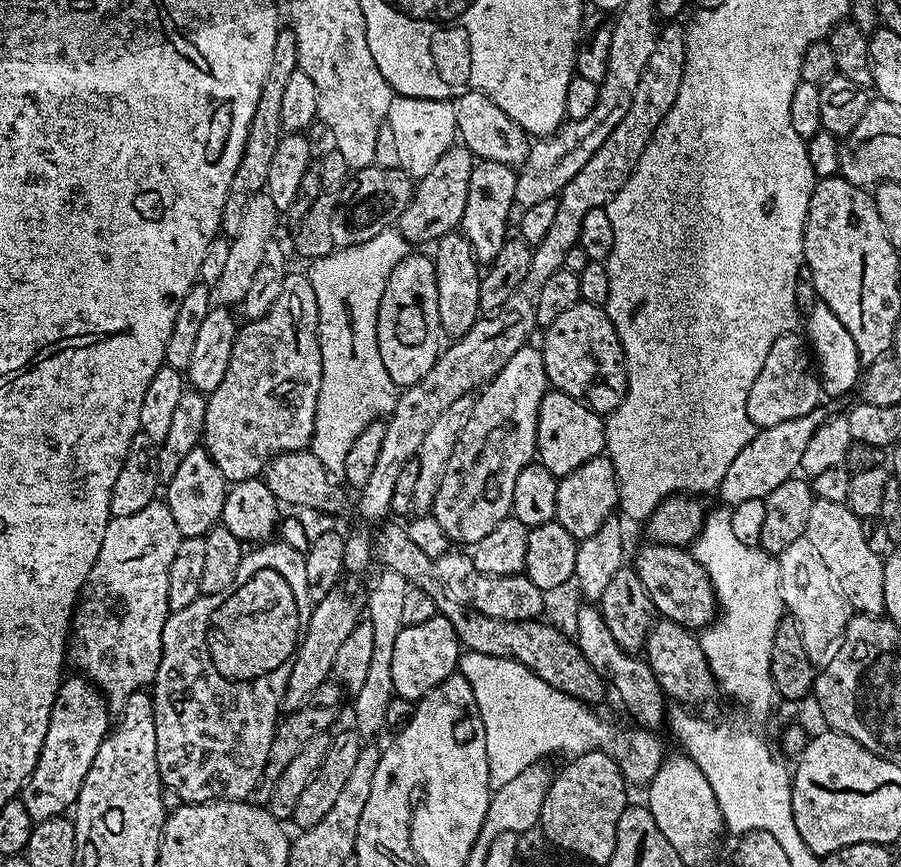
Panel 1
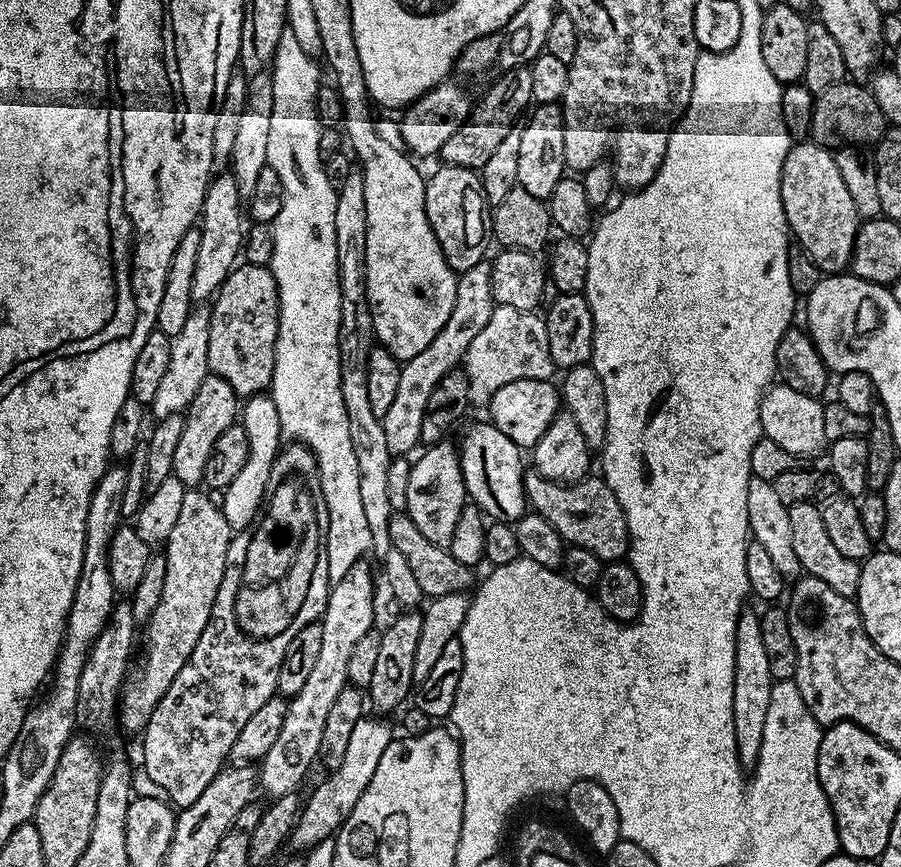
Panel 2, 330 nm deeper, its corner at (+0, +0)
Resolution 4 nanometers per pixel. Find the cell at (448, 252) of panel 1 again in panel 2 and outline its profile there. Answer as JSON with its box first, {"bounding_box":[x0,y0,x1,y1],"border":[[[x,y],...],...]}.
{"bounding_box":[424,166,490,274],"border":[[[440,166],[440,169],[431,177],[427,177],[424,185],[424,197],[426,198],[426,218],[430,218],[430,226],[440,243],[442,254],[446,262],[452,267],[452,271],[459,274],[470,270],[470,266],[478,266],[485,259],[484,251],[490,244],[490,205],[484,191],[482,182],[475,168],[463,168],[462,166]]]}

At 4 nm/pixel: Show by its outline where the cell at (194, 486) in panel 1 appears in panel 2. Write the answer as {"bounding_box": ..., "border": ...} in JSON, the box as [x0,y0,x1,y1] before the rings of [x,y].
{"bounding_box":[172,374,242,490],"border":[[[209,374],[198,386],[198,394],[194,394],[194,402],[190,402],[187,412],[183,413],[184,425],[182,435],[178,438],[178,446],[174,449],[174,466],[172,474],[182,482],[185,489],[192,490],[203,485],[206,474],[206,462],[214,450],[214,442],[222,438],[230,426],[237,423],[242,404],[236,391],[226,382],[226,378]]]}

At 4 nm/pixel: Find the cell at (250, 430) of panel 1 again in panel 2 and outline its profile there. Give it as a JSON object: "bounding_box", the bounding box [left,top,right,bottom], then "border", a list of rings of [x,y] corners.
{"bounding_box":[209,263,280,397],"border":[[[241,263],[233,268],[210,304],[209,373],[226,378],[237,397],[267,393],[272,387],[279,321],[280,299],[271,267]]]}

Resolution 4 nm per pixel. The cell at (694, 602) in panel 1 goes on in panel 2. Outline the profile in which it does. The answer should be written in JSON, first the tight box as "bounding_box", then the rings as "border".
{"bounding_box":[524,470,627,562],"border":[[[528,470],[524,473],[524,495],[531,511],[546,518],[571,547],[590,550],[605,562],[620,562],[627,557],[626,514],[618,498],[614,498],[614,490],[599,475],[589,474],[577,484],[557,484],[541,472]]]}

